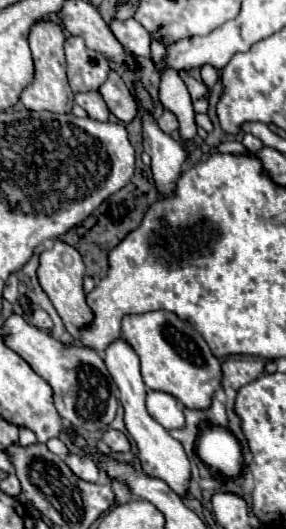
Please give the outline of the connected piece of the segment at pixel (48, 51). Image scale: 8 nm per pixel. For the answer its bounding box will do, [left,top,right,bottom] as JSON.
[20,20,74,112]

